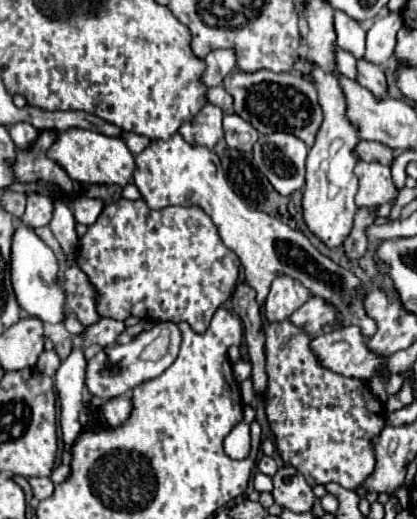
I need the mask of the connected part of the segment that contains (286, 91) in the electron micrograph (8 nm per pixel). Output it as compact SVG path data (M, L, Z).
M233 70L223 80L223 86L233 96L233 114L247 120L259 134L287 132L301 138L307 146L313 146L315 134L323 122L323 114L317 104L315 84L311 78L305 78L303 72L293 70L287 74L275 74L269 70L259 70L245 74Z

